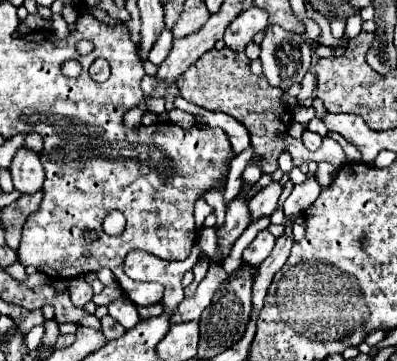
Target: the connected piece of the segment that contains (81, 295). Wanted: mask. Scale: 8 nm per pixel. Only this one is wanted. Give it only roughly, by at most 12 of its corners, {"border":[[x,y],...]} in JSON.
{"border":[[80,279],[70,281],[68,291],[76,307],[94,295],[90,283]]}

